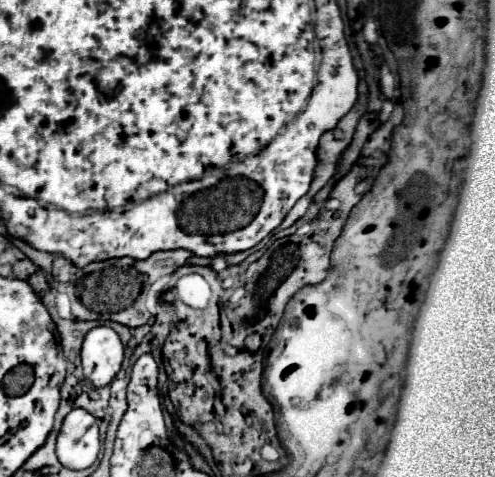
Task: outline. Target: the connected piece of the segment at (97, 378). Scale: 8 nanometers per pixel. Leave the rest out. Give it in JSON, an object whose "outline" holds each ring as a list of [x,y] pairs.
{"outline":[[[97,326],[87,332],[81,350],[85,378],[95,386],[107,386],[121,370],[123,344],[113,328]]]}

